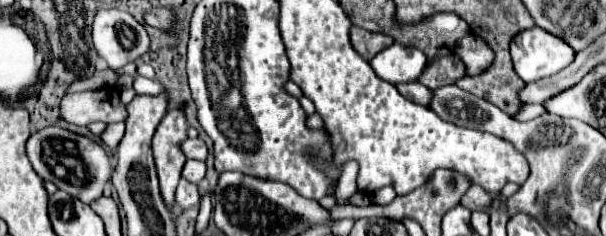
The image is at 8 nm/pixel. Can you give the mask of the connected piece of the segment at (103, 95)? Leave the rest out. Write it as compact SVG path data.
M118 88L86 90L76 94L66 94L60 104L60 114L66 122L88 126L96 120L106 124L126 120L126 104L120 100Z

